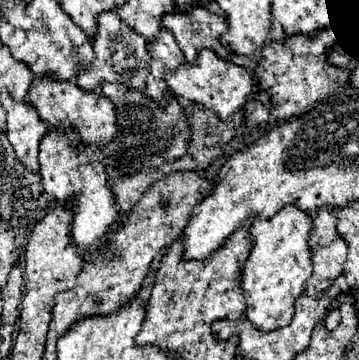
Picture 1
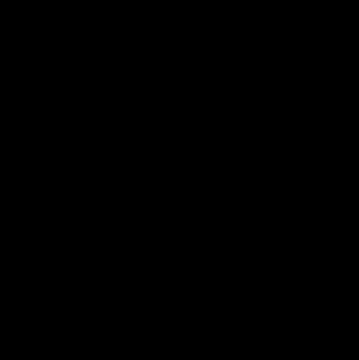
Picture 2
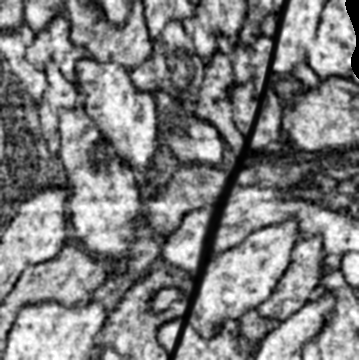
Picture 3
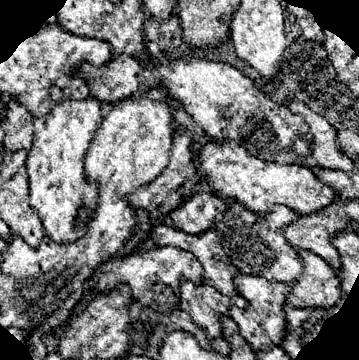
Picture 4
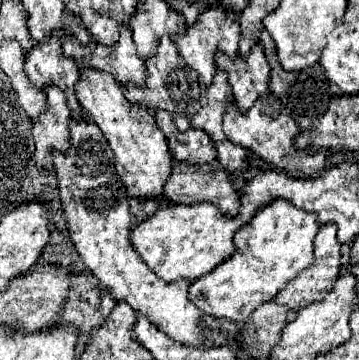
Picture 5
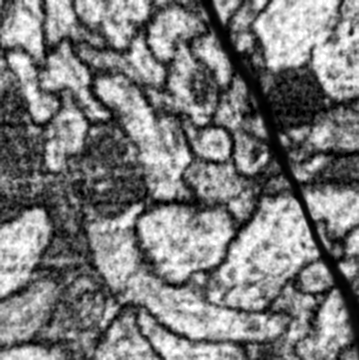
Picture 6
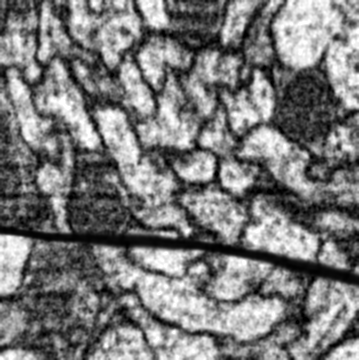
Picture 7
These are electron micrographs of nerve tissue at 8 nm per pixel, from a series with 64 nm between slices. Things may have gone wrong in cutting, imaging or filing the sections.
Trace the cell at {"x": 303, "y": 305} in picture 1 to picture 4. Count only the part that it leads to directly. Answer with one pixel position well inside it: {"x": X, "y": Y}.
{"x": 36, "y": 67}

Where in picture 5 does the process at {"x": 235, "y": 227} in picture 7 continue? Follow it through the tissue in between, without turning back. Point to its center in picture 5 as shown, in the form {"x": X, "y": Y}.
{"x": 191, "y": 184}

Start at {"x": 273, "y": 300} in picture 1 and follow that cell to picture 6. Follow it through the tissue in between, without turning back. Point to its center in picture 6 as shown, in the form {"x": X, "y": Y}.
{"x": 288, "y": 232}

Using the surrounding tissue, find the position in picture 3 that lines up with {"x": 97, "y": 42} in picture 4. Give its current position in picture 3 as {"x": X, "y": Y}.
{"x": 156, "y": 339}

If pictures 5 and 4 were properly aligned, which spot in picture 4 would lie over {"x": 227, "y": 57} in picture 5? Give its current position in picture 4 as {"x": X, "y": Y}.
{"x": 228, "y": 302}

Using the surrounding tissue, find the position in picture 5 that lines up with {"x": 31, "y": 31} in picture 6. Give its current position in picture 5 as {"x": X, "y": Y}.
{"x": 23, "y": 34}

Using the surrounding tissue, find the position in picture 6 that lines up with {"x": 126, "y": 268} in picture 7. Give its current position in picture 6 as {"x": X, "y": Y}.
{"x": 132, "y": 282}

